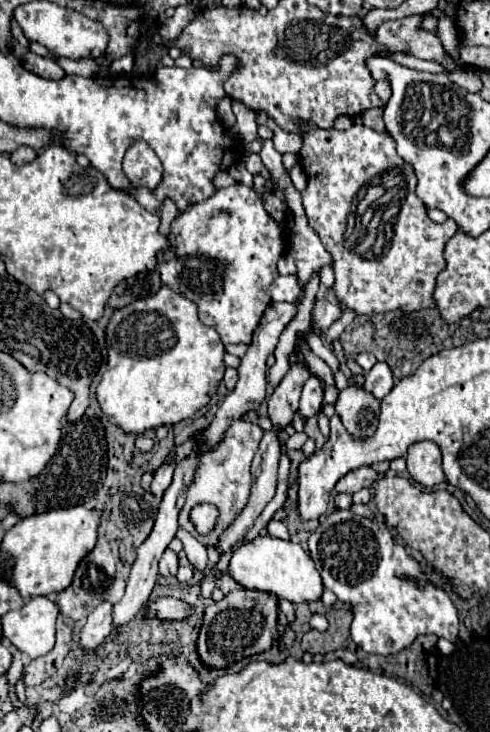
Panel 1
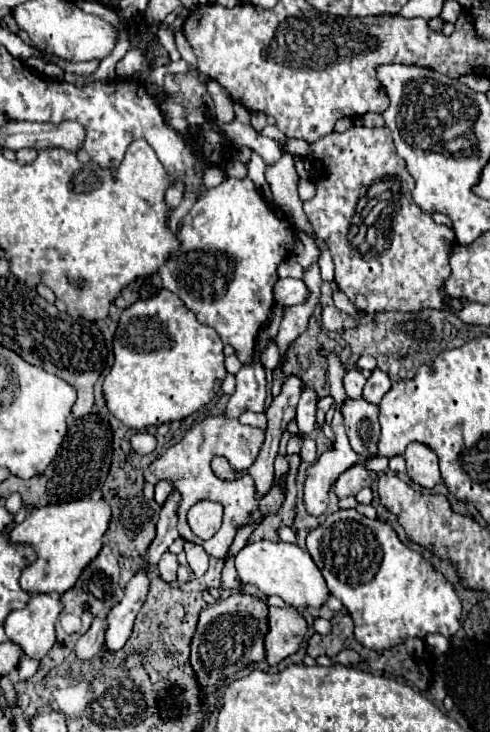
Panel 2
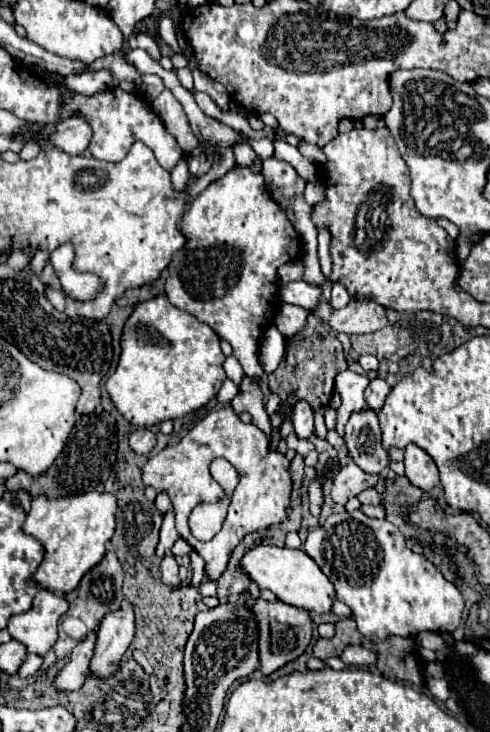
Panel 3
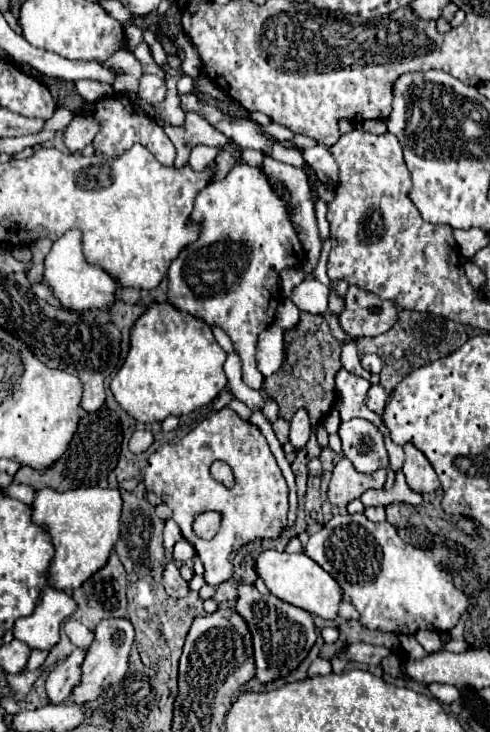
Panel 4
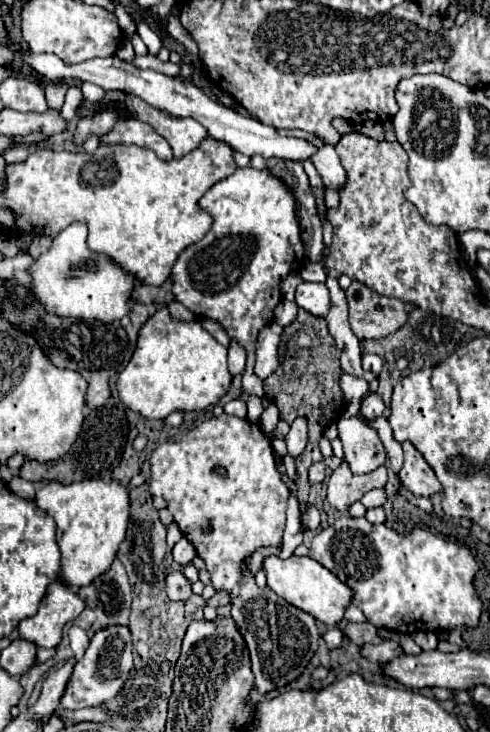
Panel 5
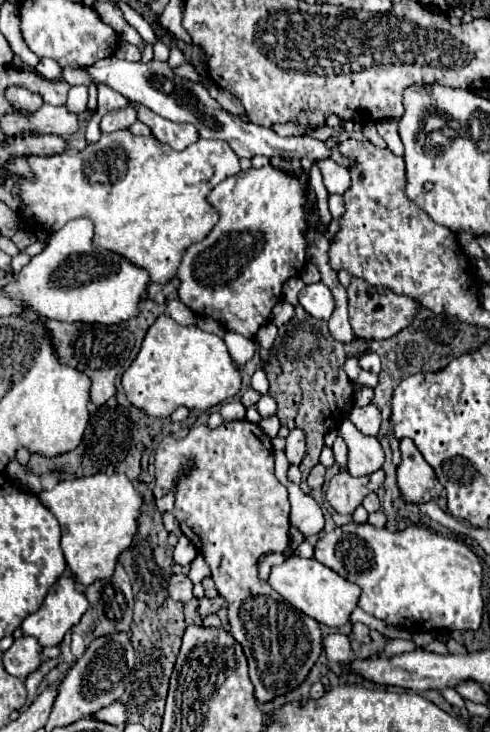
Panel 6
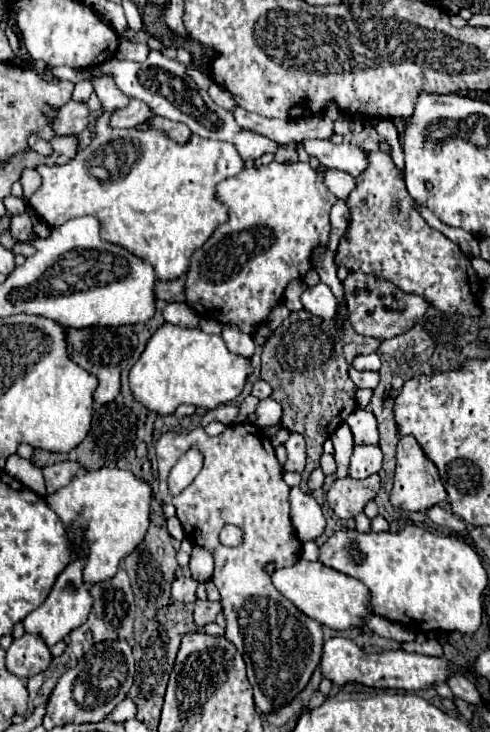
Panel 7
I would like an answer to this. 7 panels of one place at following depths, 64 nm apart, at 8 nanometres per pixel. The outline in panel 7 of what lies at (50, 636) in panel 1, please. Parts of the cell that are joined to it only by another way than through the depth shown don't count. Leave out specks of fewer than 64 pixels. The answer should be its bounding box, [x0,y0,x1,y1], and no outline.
[22,556,94,646]

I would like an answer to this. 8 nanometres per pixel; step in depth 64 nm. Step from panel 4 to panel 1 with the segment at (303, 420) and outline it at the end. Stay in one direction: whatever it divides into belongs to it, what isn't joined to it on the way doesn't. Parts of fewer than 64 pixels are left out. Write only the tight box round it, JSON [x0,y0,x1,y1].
[300,376,324,418]

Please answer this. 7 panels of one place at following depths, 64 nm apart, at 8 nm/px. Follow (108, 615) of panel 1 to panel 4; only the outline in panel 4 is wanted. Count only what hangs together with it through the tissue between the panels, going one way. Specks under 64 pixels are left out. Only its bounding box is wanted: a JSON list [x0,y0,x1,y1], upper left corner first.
[46,648,86,704]

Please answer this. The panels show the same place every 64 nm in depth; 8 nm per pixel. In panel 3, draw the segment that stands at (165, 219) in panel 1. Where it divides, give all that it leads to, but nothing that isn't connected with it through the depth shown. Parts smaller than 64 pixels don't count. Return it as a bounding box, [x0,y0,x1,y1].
[172,160,190,192]

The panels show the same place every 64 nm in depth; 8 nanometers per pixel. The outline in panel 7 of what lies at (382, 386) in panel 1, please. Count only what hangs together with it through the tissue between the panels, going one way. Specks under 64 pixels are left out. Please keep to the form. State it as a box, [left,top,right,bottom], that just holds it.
[346,408,378,444]

